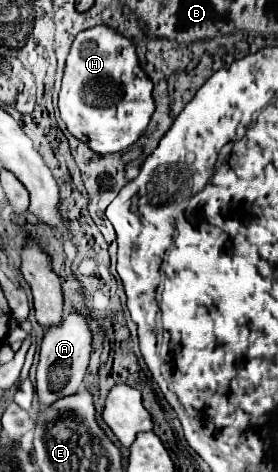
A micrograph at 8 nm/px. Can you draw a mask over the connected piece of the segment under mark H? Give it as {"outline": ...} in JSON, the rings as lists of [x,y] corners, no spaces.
{"outline":[[[110,26],[82,30],[68,54],[60,90],[60,118],[72,136],[98,154],[130,148],[154,114],[152,80],[140,66],[136,46]]]}

